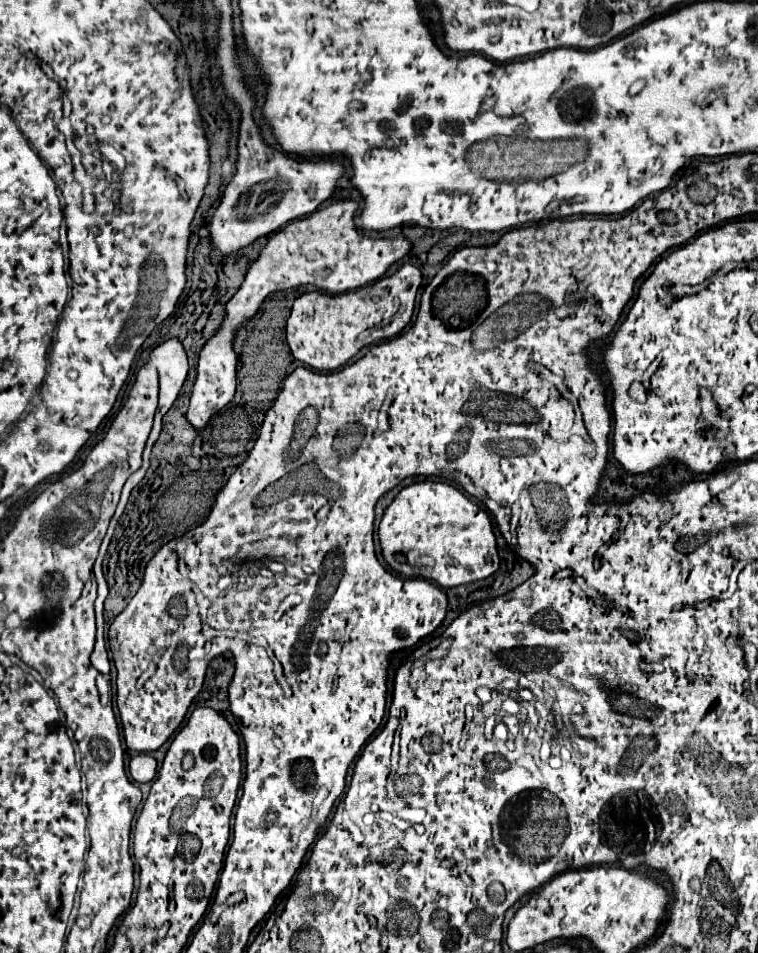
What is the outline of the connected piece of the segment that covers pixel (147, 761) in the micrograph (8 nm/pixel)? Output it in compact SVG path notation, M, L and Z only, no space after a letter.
M137 754L129 762L129 774L135 782L151 782L157 774L157 762L151 754Z

